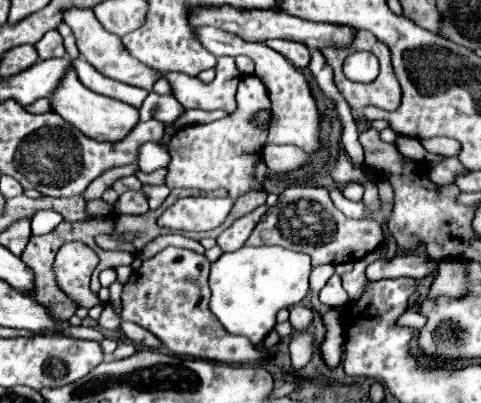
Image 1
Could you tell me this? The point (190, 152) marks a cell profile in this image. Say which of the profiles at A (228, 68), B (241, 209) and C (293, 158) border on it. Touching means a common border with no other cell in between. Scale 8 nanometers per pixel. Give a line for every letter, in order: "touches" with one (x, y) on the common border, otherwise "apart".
A: touches (236, 97)
B: touches (251, 189)
C: touches (261, 150)

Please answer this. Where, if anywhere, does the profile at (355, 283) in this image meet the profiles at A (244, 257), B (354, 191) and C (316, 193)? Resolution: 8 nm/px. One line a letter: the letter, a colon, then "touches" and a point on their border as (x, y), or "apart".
A: apart
B: apart
C: touches (367, 254)

